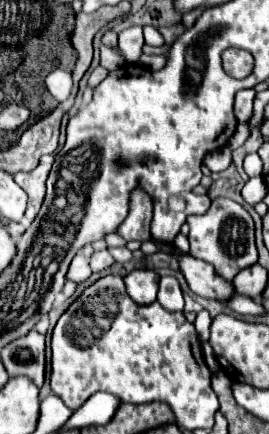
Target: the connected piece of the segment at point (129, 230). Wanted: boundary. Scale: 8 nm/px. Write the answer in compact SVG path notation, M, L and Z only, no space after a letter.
M132 190L130 196L130 212L126 220L120 224L118 234L124 240L150 240L150 220L152 220L152 198L142 190Z

